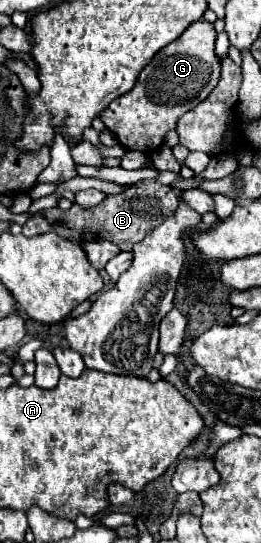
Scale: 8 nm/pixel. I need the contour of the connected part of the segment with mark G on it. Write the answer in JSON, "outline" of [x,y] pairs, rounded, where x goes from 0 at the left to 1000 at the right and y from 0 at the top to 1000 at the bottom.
{"outline":[[[762,35],[709,61],[625,87],[579,116],[540,131],[517,160],[441,182],[395,208],[387,223],[448,260],[494,278],[540,278],[556,285],[617,271],[640,241],[670,238],[678,215],[732,204],[747,193],[785,186],[831,160],[847,138],[847,112],[824,98],[824,53],[808,42]]]}

